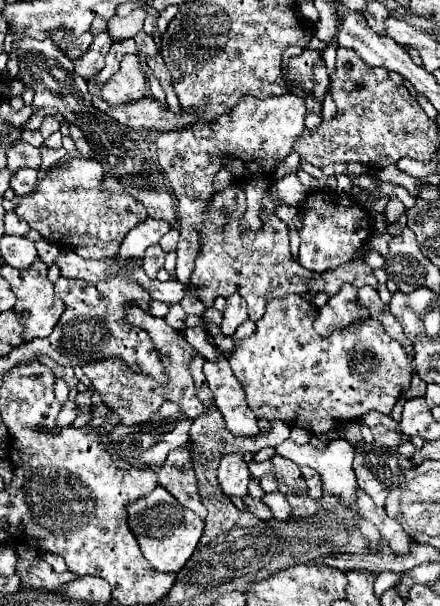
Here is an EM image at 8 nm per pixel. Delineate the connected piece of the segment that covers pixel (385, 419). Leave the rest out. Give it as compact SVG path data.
M377 411L367 412L367 414L362 417L362 423L367 424L369 428L373 428L373 426L377 426L377 424L385 424L390 430L397 429L399 425L398 422L394 421L388 415L379 414Z

